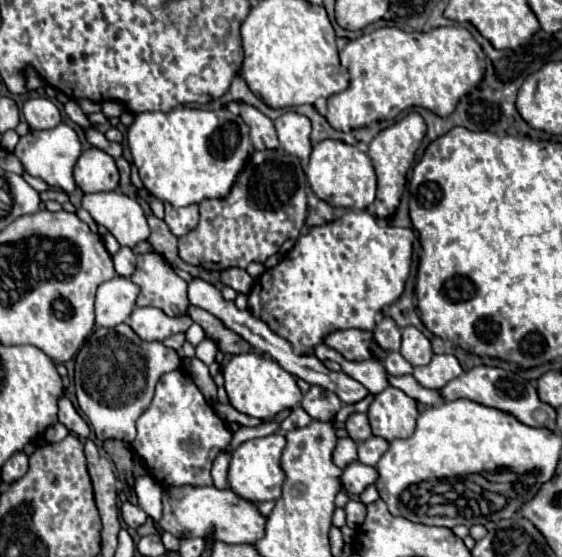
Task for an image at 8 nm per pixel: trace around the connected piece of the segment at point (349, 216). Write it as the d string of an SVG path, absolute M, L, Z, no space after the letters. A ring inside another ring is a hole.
M351 210L339 220L335 218L323 226L311 226L309 232L297 238L293 250L275 268L265 270L255 282L249 294L249 310L253 310L253 314L267 322L273 332L283 336L301 354L311 354L313 348L321 344L323 336L333 330L353 326L373 330L375 314L393 304L405 288L413 238L411 228L391 226L387 220L375 219L367 210Z

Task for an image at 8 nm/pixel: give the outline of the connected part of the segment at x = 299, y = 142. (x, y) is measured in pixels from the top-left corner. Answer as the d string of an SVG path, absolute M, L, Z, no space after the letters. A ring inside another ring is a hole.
M289 110L275 120L275 130L277 130L279 144L287 154L293 154L301 160L309 158L309 154L311 154L311 140L309 140L311 122L307 116L299 114L295 110Z

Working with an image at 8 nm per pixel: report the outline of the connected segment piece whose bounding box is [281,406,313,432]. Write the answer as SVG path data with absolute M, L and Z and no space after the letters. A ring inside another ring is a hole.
M295 406L293 410L291 410L291 414L281 422L281 430L295 430L295 428L303 428L303 426L307 426L309 422L311 422L313 418L301 408L301 406Z

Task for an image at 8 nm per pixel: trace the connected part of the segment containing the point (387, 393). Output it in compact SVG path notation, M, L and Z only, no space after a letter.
M393 386L377 394L367 410L373 436L389 442L397 438L409 438L415 430L417 414L417 402Z

